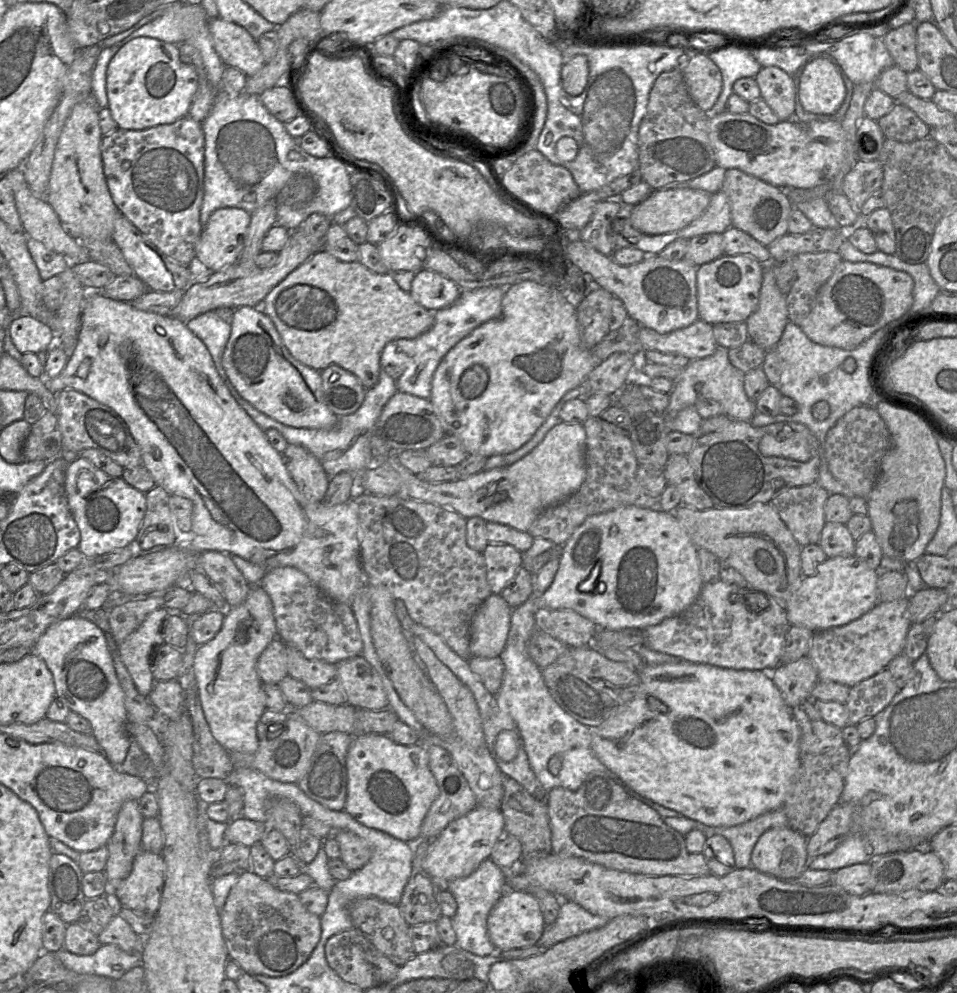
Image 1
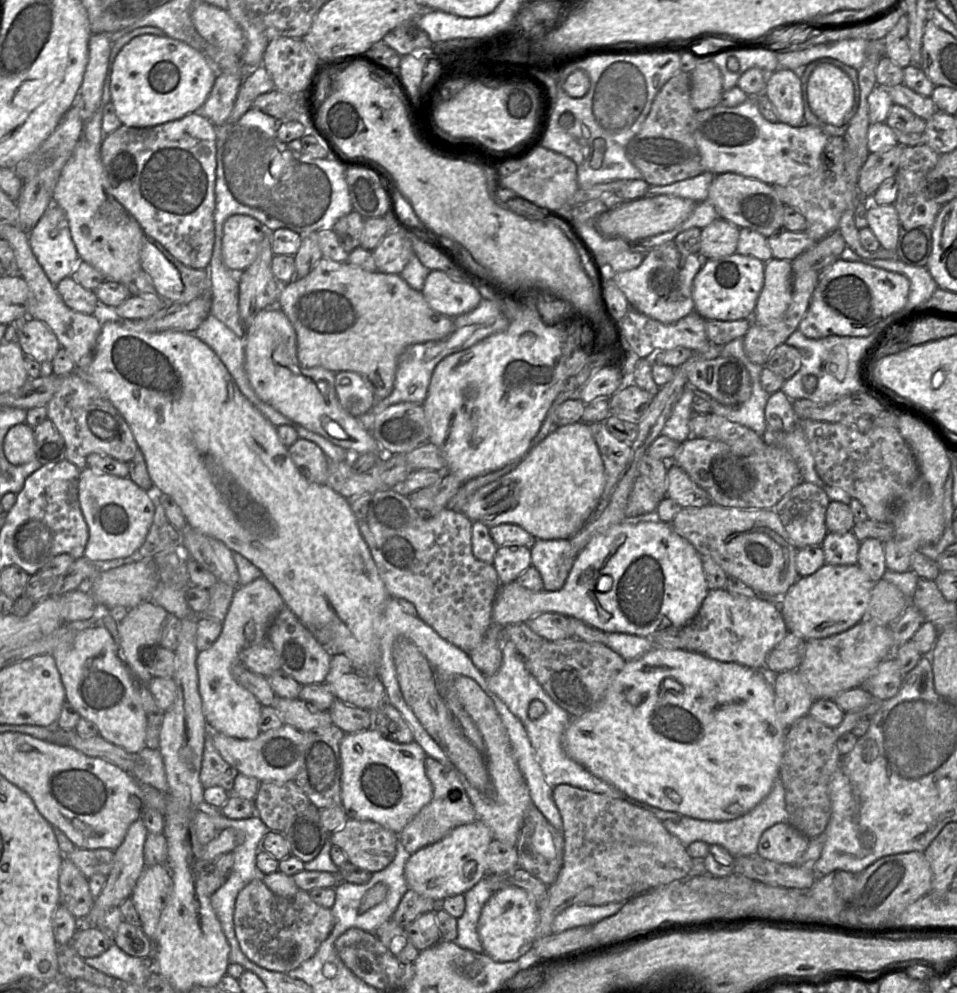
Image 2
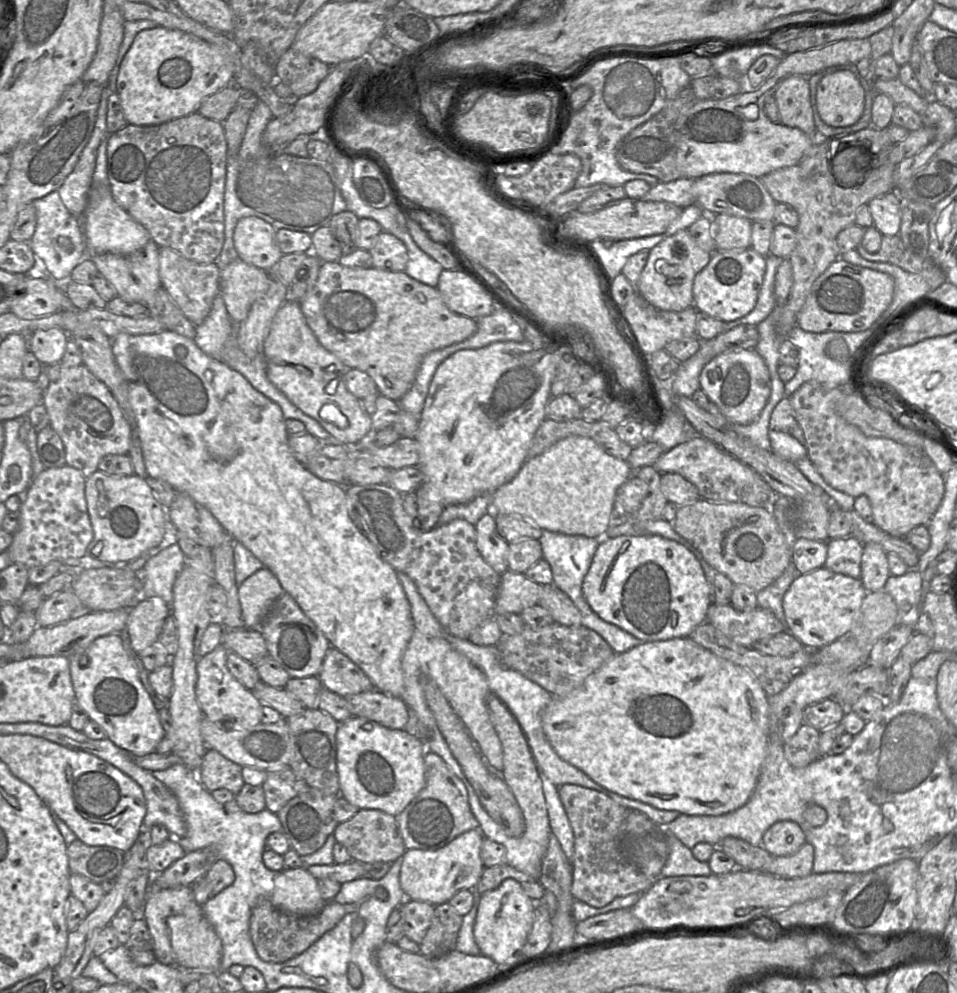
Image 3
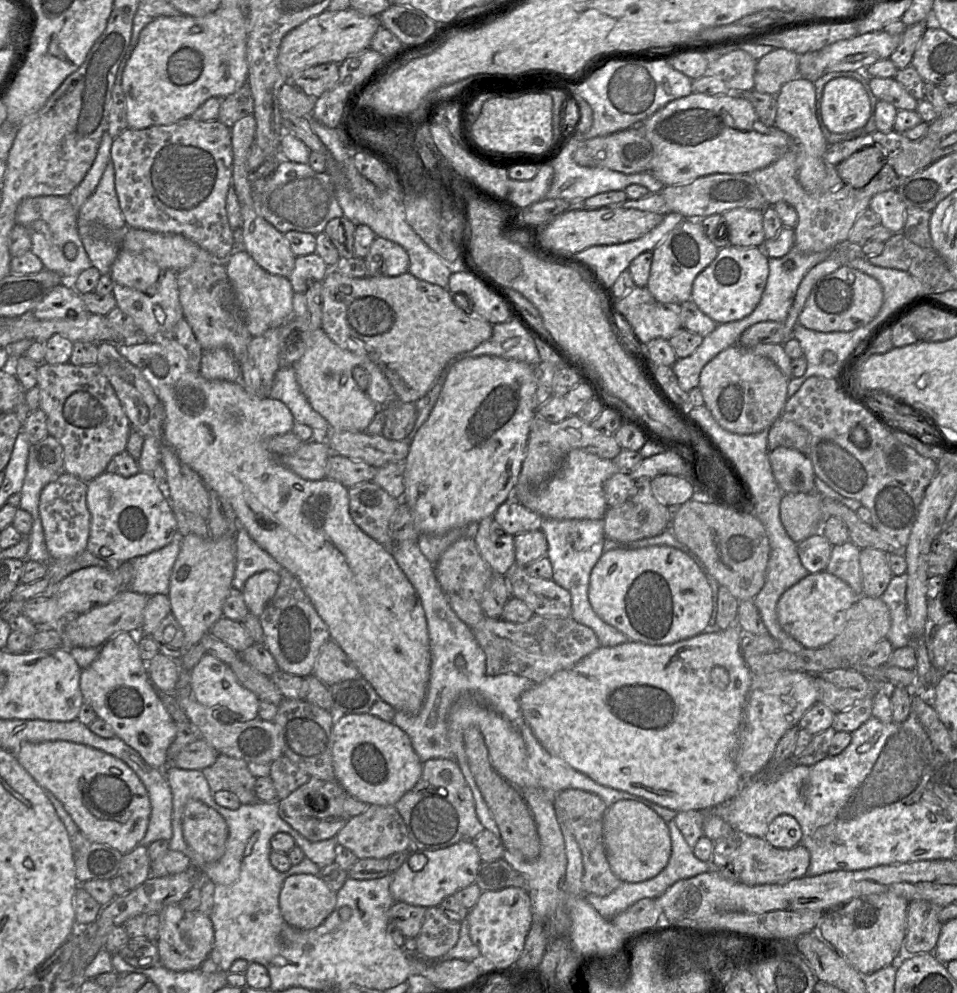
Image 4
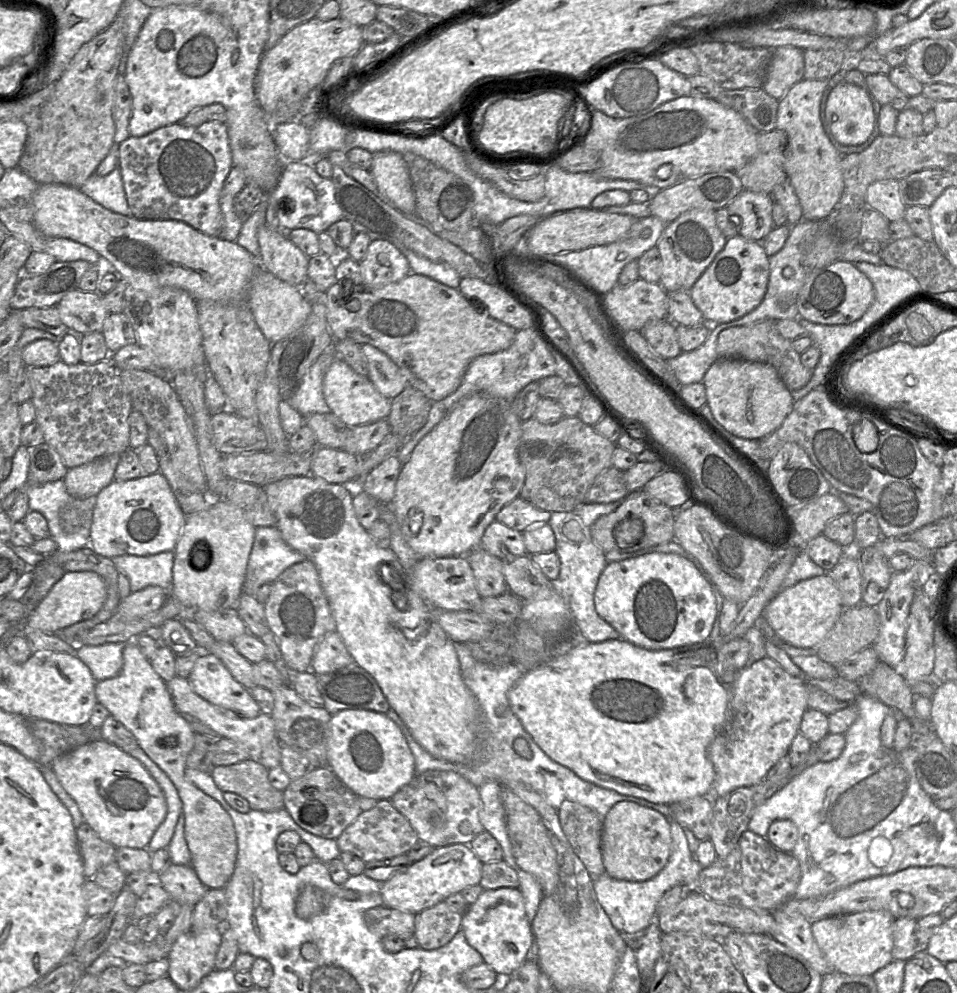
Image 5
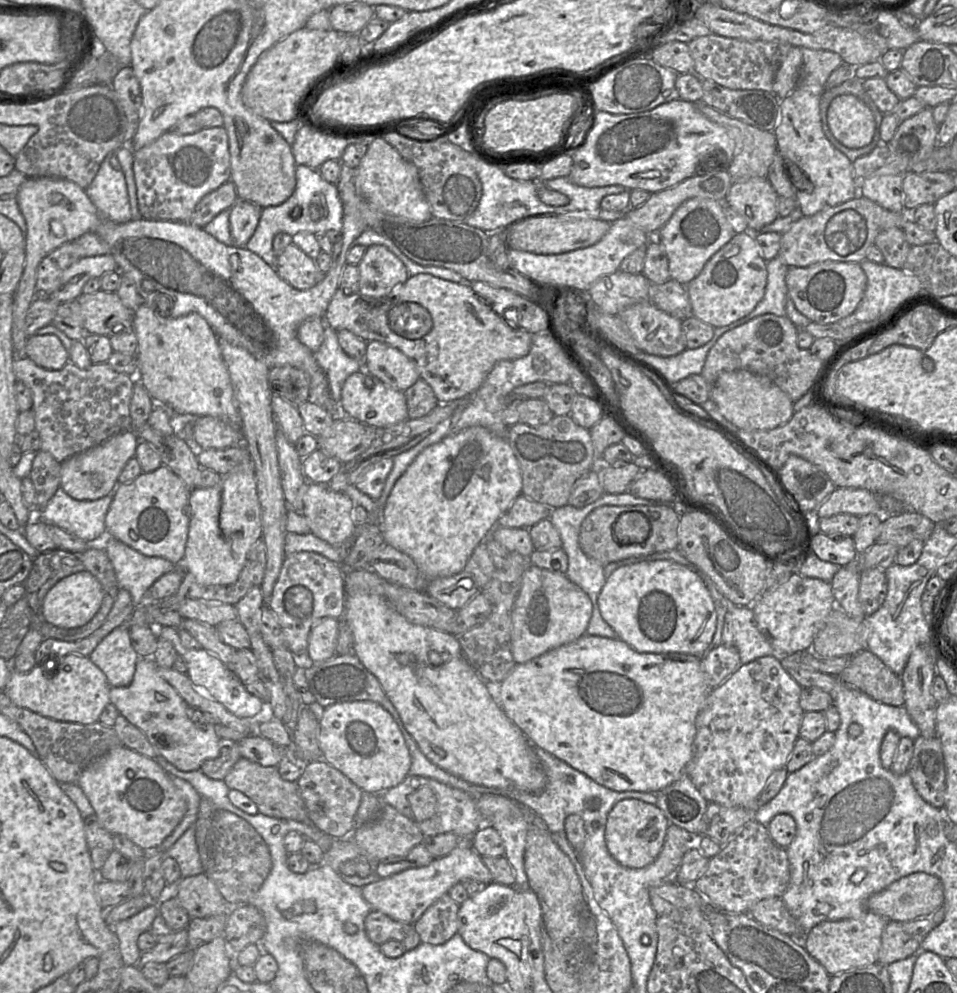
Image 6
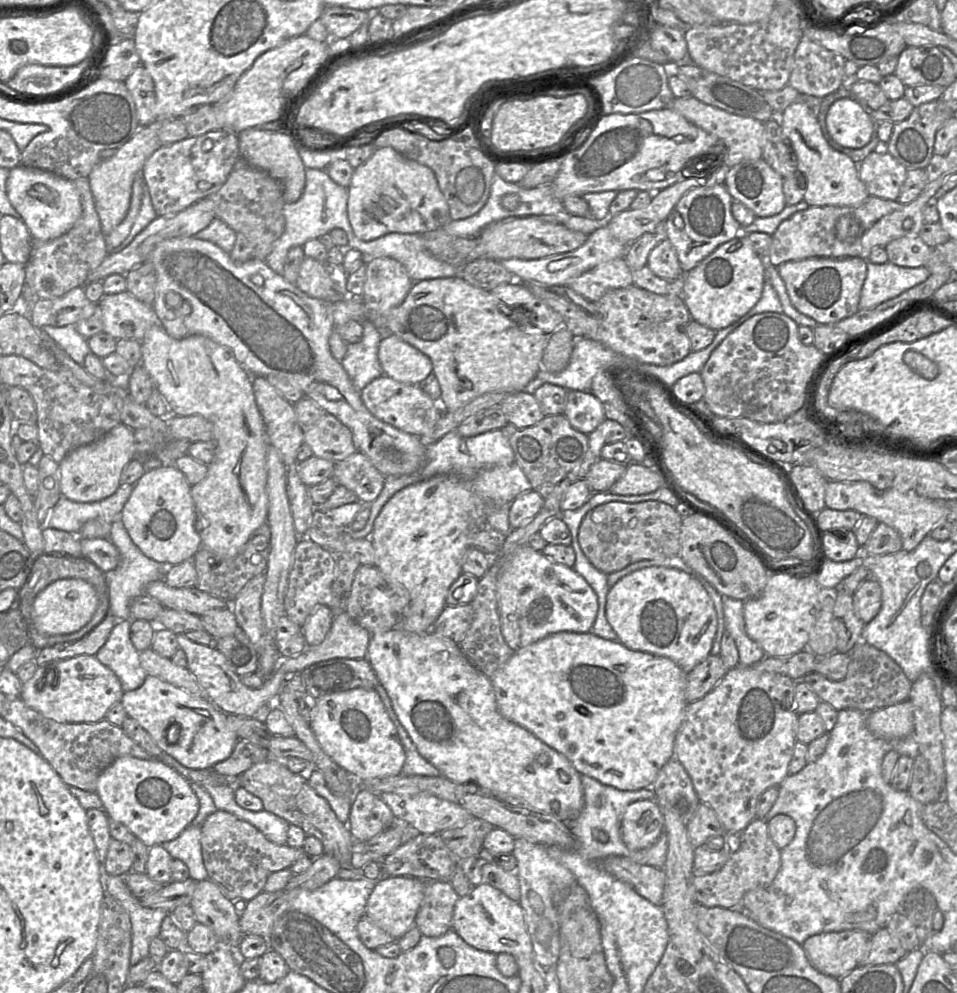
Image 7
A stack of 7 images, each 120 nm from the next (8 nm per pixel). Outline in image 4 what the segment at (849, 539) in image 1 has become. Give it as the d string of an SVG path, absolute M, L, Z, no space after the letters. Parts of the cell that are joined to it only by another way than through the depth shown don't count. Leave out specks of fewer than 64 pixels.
M852 541L832 547L826 571L845 581L859 597L863 594L860 551Z

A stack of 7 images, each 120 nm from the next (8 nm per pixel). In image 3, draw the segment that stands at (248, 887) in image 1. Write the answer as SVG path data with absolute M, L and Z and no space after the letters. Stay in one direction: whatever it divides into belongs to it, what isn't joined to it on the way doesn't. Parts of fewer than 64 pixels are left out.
M262 898L252 910L250 936L258 956L265 962L286 962L313 945L326 932L332 930L348 913L358 910L358 904L326 902L323 909L314 916L294 916L275 908L269 898Z

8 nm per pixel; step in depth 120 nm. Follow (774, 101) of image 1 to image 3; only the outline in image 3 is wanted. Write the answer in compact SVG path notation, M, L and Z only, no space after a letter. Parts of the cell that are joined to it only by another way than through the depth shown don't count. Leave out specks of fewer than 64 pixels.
M792 76L778 86L774 92L779 122L798 128L808 136L817 139L817 131L810 101L810 76Z

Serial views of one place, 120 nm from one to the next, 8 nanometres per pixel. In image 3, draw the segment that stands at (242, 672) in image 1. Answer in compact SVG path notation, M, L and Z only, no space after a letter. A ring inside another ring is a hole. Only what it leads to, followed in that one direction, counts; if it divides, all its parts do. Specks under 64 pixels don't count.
M262 568L239 587L241 614L246 628L259 628L272 604L284 593L277 577ZM220 644L207 655L199 658L196 667L196 697L204 718L214 722L229 719L238 728L250 729L261 723L263 704L232 676L226 665L228 653L228 649Z

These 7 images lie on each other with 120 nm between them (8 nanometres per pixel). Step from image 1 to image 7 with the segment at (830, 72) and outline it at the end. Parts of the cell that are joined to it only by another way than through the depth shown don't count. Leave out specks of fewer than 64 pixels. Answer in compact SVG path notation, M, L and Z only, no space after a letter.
M842 98L835 101L826 116L829 135L845 148L861 149L867 145L875 126L875 120L855 99Z

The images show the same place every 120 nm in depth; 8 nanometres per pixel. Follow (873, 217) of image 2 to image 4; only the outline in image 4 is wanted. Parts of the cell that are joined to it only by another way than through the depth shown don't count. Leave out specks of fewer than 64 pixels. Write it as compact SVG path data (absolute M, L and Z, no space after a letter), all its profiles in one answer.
M896 189L874 195L869 208L880 217L880 224L892 233L902 232L906 220L907 206Z

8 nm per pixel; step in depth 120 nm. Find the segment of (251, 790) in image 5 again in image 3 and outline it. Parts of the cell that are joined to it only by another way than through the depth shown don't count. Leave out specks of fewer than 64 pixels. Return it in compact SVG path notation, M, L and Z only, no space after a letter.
M207 748L198 770L198 778L209 792L227 789L236 796L245 784L242 768L218 751Z

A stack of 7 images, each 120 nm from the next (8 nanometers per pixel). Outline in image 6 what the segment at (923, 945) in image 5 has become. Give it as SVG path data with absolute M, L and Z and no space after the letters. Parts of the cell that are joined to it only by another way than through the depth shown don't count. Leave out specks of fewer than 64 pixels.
M888 921L881 938L878 963L887 966L921 951L921 941L907 934L902 923Z

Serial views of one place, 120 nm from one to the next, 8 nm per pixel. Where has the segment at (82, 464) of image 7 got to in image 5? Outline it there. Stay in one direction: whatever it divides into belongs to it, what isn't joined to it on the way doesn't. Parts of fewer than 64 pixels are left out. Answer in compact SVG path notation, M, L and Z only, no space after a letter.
M111 454L68 469L64 482L67 492L77 499L96 497L114 478L121 454Z

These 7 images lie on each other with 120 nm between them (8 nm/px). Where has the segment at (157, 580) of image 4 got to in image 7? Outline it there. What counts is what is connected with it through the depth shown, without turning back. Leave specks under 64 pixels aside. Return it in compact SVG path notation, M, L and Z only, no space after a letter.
M121 518L112 523L109 540L118 549L120 559L114 569L105 572L105 581L109 596L109 611L107 614L111 614L117 619L130 620L132 601L137 596L145 594L145 589L150 582L163 579L167 571L174 565L161 564L147 557L132 541Z

